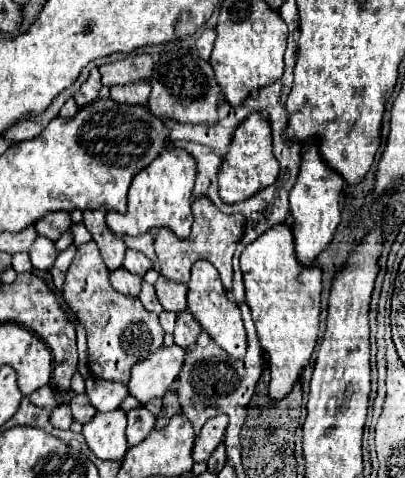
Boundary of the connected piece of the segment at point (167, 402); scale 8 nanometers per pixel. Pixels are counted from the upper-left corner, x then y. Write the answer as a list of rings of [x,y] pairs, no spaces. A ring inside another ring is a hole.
[[[169,390],[161,402],[163,402],[163,412],[161,412],[163,418],[169,420],[173,414],[181,412],[181,406],[179,406],[179,402],[177,402],[177,394],[175,394],[173,390]]]

